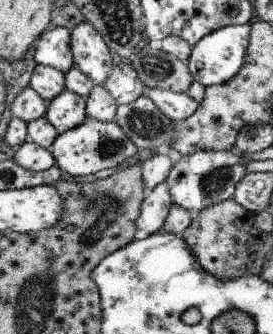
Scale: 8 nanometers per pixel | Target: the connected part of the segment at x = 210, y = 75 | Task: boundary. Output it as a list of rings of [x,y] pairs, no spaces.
[[[248,24],[227,25],[218,31],[210,32],[197,44],[194,44],[191,47],[191,54],[186,64],[191,80],[198,82],[204,88],[211,85],[220,85],[231,80],[238,73],[245,60],[250,30],[251,26]]]

